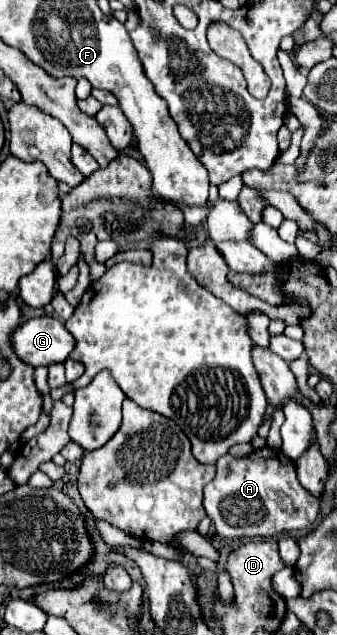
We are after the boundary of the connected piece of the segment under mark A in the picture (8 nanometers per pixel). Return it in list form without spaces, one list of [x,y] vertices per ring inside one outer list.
[[[264,447],[248,457],[232,457],[226,453],[216,461],[216,469],[214,481],[204,487],[204,509],[220,537],[274,537],[314,523],[320,509],[320,499],[310,497],[308,509],[310,493],[300,485],[294,461],[284,457],[280,449]]]

